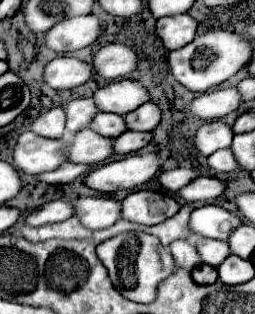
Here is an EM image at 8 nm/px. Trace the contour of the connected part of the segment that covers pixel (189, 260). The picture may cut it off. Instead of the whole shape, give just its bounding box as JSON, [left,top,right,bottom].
[169,241,199,269]

